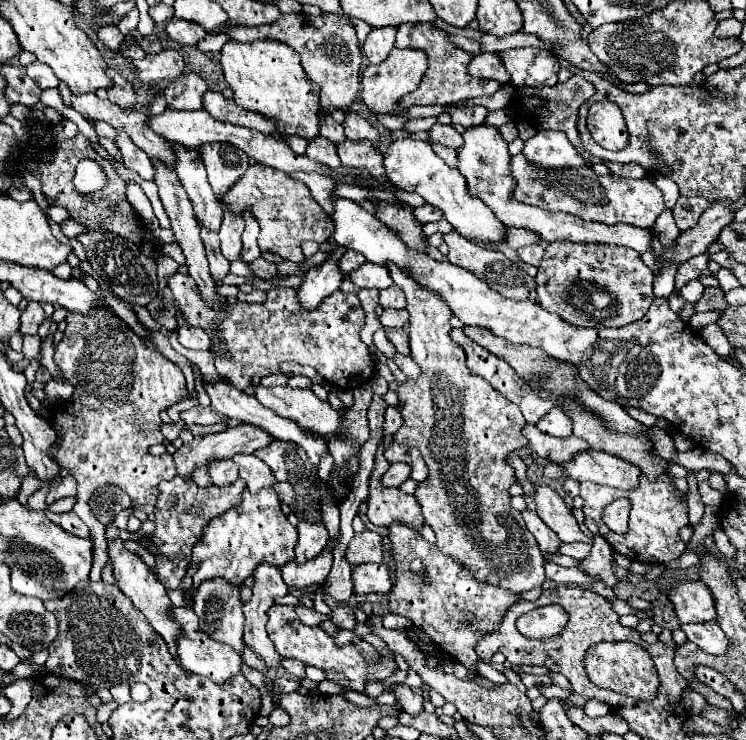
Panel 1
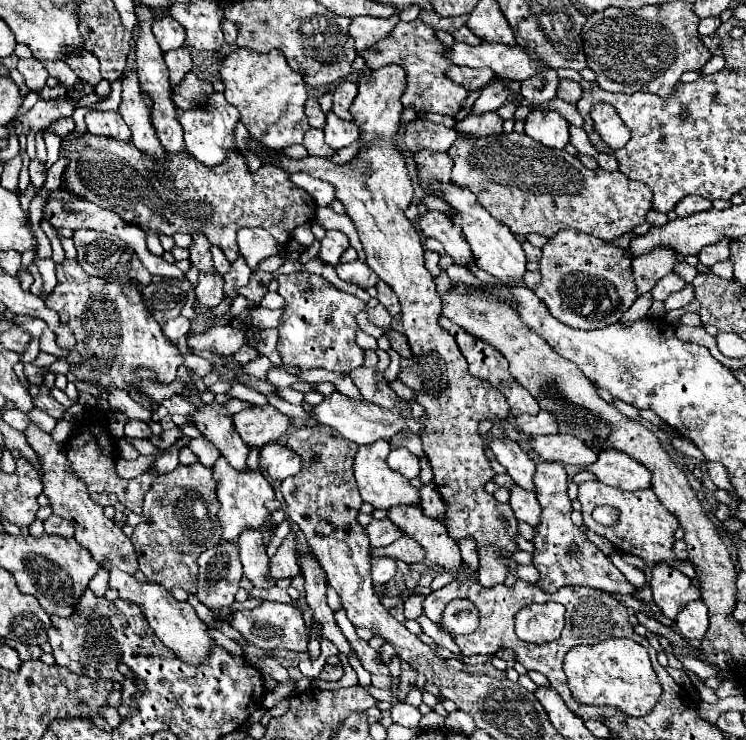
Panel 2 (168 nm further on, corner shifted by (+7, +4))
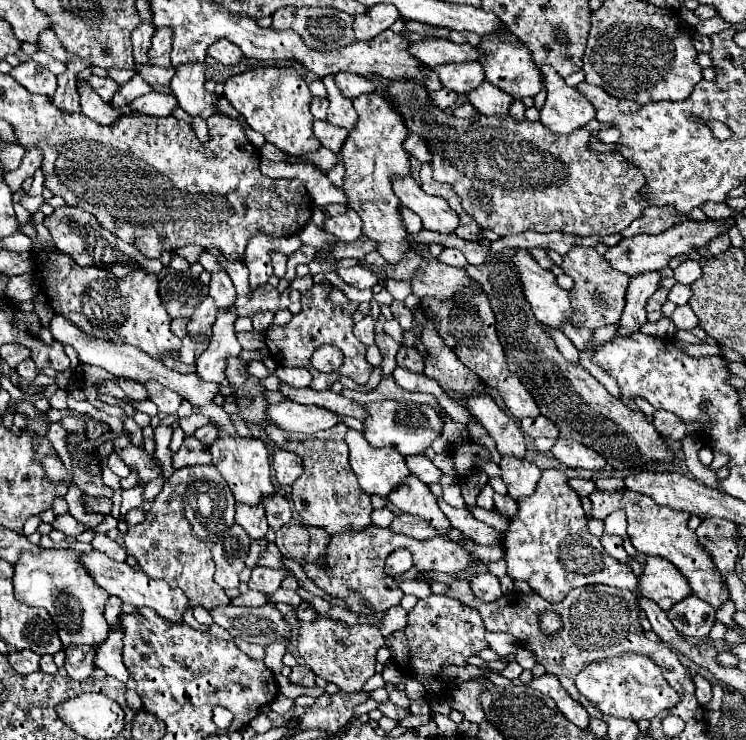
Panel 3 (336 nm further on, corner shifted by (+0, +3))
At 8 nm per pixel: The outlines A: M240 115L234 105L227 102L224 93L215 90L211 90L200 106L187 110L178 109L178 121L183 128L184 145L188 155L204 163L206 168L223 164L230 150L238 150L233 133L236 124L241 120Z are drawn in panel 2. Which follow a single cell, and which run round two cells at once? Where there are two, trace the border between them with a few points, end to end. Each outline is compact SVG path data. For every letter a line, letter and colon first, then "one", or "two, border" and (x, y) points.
A: one

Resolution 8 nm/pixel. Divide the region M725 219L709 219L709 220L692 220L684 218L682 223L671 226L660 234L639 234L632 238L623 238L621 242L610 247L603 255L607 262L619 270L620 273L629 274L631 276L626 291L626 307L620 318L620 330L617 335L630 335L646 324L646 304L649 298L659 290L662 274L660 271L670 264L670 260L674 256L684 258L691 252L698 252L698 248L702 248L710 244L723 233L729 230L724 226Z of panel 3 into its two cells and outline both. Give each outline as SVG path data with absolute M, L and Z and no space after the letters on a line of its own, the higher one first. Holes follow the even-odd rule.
M684 218L682 223L671 226L660 234L639 234L632 238L623 238L621 242L610 247L603 256L615 270L629 274L631 277L654 270L661 271L670 264L674 256L684 258L691 252L698 252L698 248L707 246L710 241L727 233L729 229L724 224L726 224L725 219L689 220Z
M658 270L631 277L626 291L626 307L620 318L617 335L630 335L646 324L646 304L659 290L662 274Z

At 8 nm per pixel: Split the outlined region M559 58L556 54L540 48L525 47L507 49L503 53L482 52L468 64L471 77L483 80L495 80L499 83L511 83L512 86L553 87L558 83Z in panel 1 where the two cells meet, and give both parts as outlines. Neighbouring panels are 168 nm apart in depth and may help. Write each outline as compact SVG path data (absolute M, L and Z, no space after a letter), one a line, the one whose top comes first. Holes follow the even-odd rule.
M540 48L507 49L499 53L512 86L553 87L558 83L559 58Z
M482 52L474 57L467 68L471 77L495 80L502 84L511 83L510 74L506 72L506 67L498 53Z

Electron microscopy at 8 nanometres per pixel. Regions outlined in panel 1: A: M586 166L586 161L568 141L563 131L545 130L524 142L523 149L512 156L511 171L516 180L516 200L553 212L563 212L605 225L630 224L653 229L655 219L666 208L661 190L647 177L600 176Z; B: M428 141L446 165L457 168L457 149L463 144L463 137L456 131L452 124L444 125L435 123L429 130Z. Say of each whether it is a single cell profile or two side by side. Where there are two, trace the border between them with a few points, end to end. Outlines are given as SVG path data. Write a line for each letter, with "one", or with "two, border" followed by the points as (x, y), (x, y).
A: two, border (521, 152), (531, 164), (544, 169), (559, 169), (561, 167), (579, 168), (585, 166)
B: two, border (431, 143), (434, 141), (441, 142), (456, 150)

